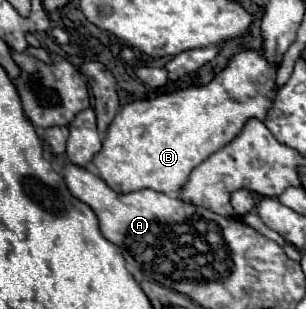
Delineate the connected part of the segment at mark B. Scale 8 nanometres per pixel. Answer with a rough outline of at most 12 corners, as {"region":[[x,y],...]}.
{"region":[[234,55],[204,87],[124,105],[92,159],[116,193],[178,195],[264,121],[276,67]]}

